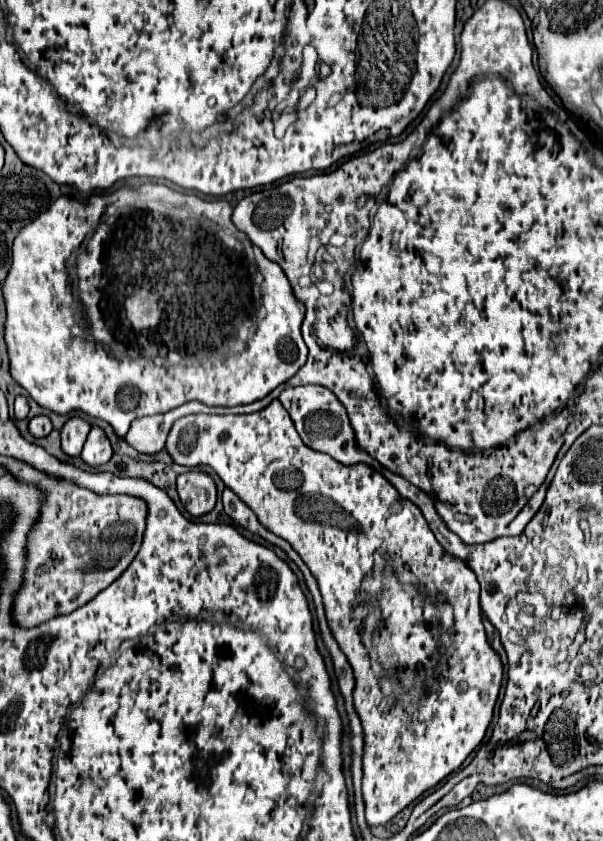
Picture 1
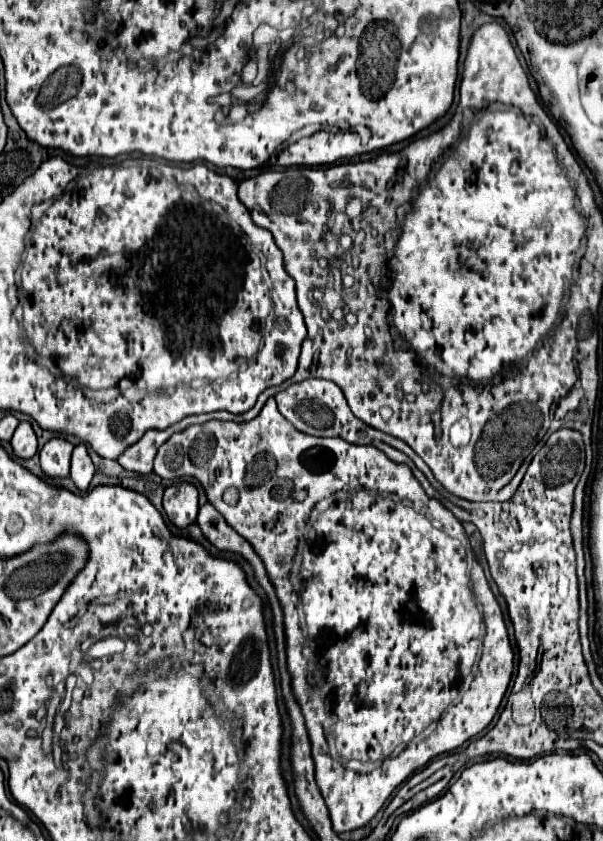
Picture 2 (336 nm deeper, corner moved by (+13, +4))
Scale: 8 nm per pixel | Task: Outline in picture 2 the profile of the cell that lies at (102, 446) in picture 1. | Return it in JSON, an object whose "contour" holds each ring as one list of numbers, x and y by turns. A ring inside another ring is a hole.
{"contour":[[78,445,72,453,72,469,70,469,70,477,74,481,74,485,80,489,80,491,86,491,90,481,92,481,92,475,94,475,94,465,88,457,88,451,84,445]]}

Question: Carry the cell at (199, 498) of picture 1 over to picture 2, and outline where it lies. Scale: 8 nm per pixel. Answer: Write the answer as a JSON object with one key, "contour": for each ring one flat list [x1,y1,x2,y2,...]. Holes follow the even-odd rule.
{"contour":[[186,481,166,487,164,511,178,529,186,529,198,515,198,489]]}

